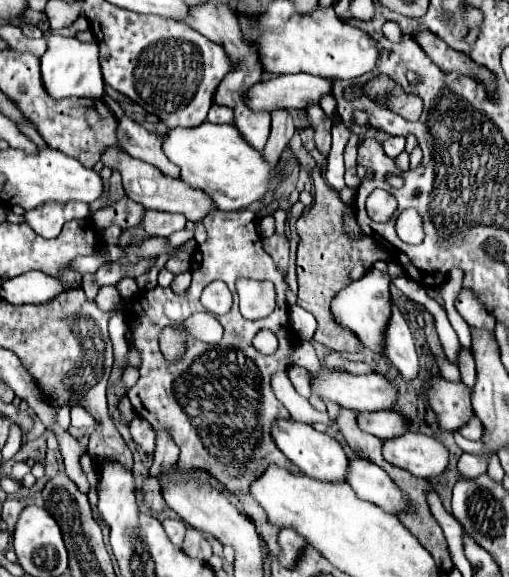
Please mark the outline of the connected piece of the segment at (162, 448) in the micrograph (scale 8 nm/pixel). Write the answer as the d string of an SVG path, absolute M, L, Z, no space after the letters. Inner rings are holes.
M159 429L155 431L155 437L157 437L157 447L155 447L155 453L153 453L155 459L151 465L153 477L157 477L159 473L167 473L177 463L177 457L179 457L179 447L175 445L171 431Z

